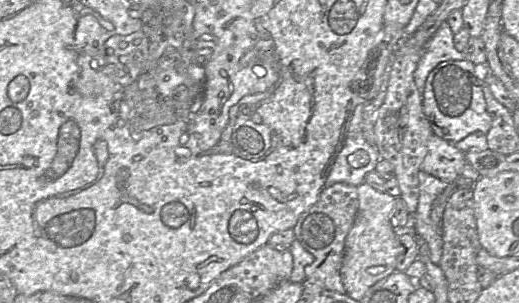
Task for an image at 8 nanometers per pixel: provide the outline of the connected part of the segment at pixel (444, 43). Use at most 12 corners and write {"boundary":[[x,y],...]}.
{"boundary":[[444,21],[425,45],[414,72],[421,93],[439,63],[465,59]]}

